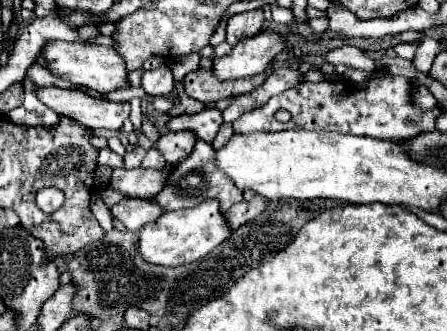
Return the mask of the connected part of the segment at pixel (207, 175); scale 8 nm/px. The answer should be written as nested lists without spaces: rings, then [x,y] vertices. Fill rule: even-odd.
[[[197,140],[191,154],[175,166],[175,170],[171,172],[171,176],[165,182],[165,188],[159,194],[155,194],[155,198],[151,198],[151,202],[155,202],[165,212],[193,208],[193,206],[201,204],[203,200],[209,200],[209,198],[219,202],[221,212],[227,212],[233,204],[241,202],[243,192],[235,190],[235,186],[231,186],[231,182],[227,182],[227,178],[223,178],[223,174],[219,174],[219,170],[213,170],[213,166],[211,166],[211,154],[213,152],[215,150],[213,150],[213,146],[209,142]]]

